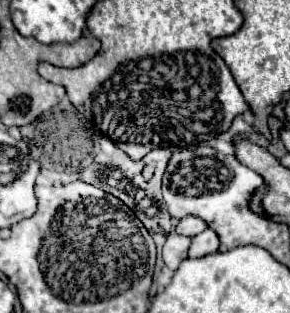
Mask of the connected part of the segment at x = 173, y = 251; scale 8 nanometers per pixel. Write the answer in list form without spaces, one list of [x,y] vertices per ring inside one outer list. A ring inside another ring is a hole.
[[[176,232],[168,234],[168,240],[166,240],[164,250],[162,250],[162,256],[164,256],[164,262],[166,262],[168,268],[176,270],[180,266],[180,262],[184,258],[188,258],[190,242],[192,242],[192,238],[188,238],[188,236],[182,236],[182,234],[176,234]]]

